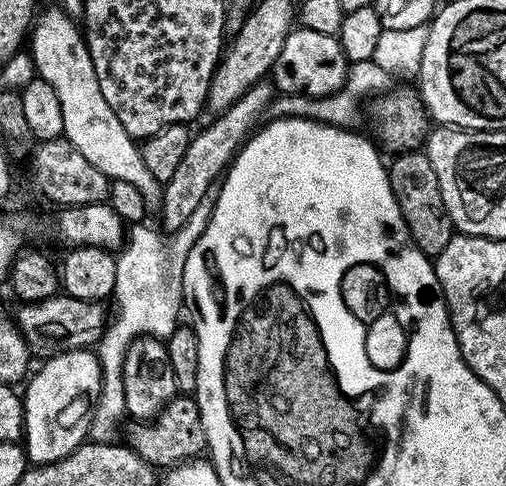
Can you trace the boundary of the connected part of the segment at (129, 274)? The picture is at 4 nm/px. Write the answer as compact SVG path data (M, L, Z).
M211 187L209 193L205 193L205 197L201 197L201 202L198 203L194 213L189 216L189 221L185 221L185 225L181 225L181 229L174 231L168 243L161 236L155 235L154 229L147 227L146 222L134 224L126 232L125 242L115 261L117 265L117 281L115 282L115 294L113 296L115 313L113 309L113 314L110 316L104 333L97 344L97 354L101 365L101 393L99 399L95 402L95 411L92 414L91 430L89 432L90 438L94 442L116 442L121 435L121 424L128 418L127 406L125 405L123 366L125 365L125 353L129 349L129 345L133 345L133 341L143 335L150 335L152 339L166 341L175 332L175 328L180 326L179 307L181 311L181 304L183 303L183 266L193 249L193 245L197 245L197 241L201 241L201 233L205 233L205 229L209 225L218 196L219 187Z

